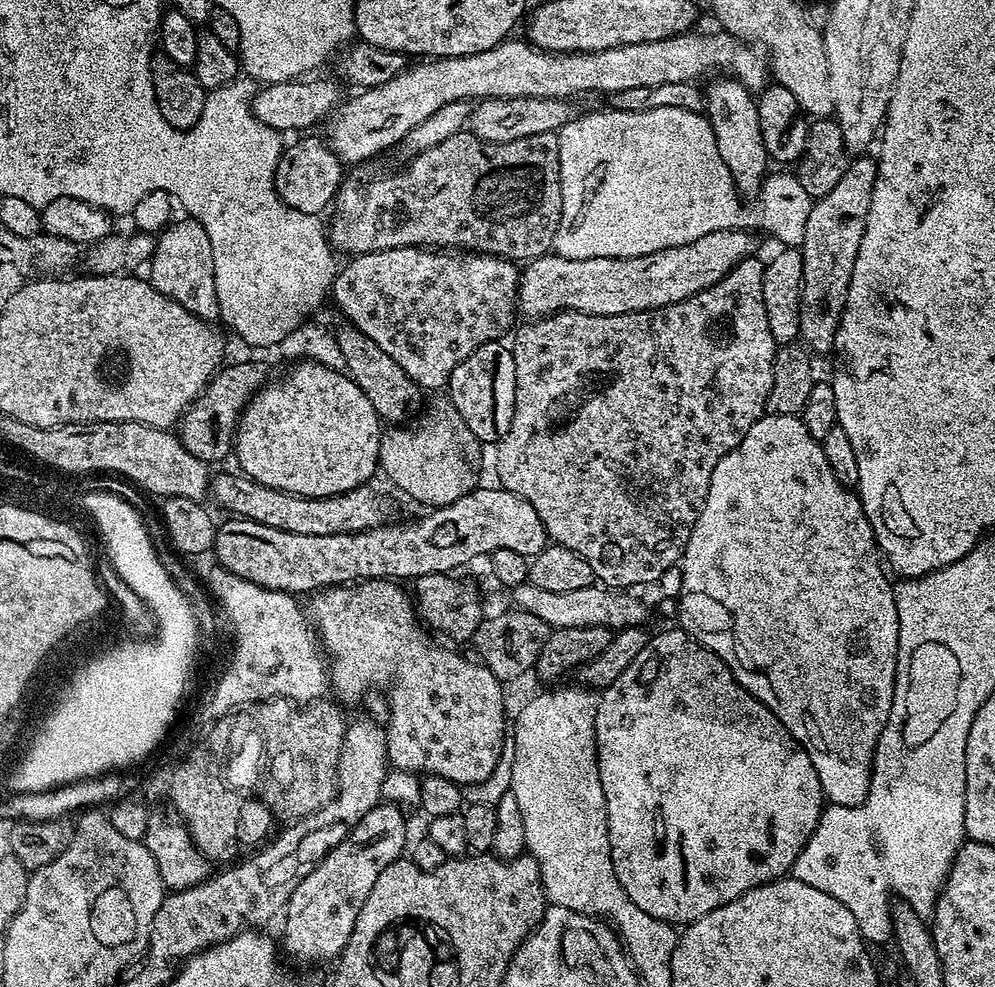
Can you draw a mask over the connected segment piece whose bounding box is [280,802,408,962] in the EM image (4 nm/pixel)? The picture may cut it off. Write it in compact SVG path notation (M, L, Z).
M395 803L377 804L362 818L362 821L355 824L346 839L343 839L334 850L328 851L322 862L306 878L300 880L285 904L282 918L284 926L280 946L286 956L288 954L298 962L324 962L326 960L330 962L339 957L350 934L353 933L354 922L357 921L358 913L366 902L366 898L369 897L370 889L378 880L379 874L386 870L386 866L401 859L405 853L408 837L406 838L406 820L401 811L403 812L403 809Z

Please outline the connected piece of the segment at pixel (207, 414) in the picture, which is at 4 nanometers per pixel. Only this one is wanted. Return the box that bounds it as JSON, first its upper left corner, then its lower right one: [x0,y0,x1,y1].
[176,360,269,464]

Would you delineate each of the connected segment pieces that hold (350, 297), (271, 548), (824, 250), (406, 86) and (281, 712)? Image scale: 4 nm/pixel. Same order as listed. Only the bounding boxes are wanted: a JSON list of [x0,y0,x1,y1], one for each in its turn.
[[330,248,521,389],[214,486,548,593],[799,154,876,353],[327,30,770,165],[228,698,346,822]]

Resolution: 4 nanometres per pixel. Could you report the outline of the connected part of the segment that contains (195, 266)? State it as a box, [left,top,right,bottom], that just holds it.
[150,219,219,322]

